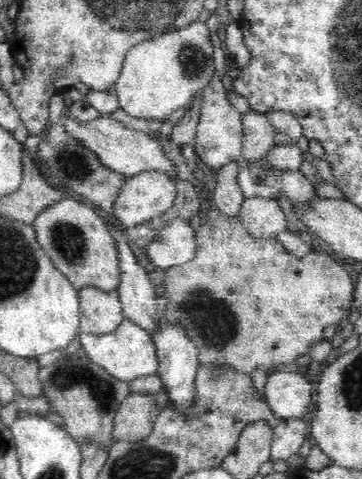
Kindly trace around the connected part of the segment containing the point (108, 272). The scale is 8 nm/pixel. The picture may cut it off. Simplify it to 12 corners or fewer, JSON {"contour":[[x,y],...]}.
{"contour":[[75,198],[34,220],[36,240],[77,290],[118,290],[105,220]]}

